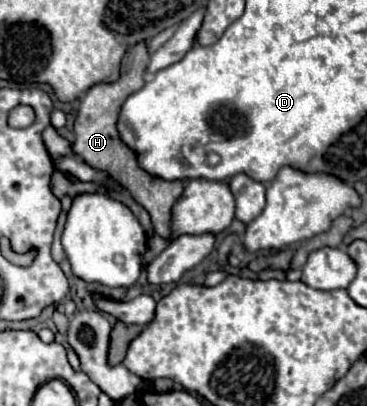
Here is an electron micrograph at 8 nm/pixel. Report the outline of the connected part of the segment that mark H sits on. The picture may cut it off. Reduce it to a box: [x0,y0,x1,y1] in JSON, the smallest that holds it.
[72,41,184,239]

